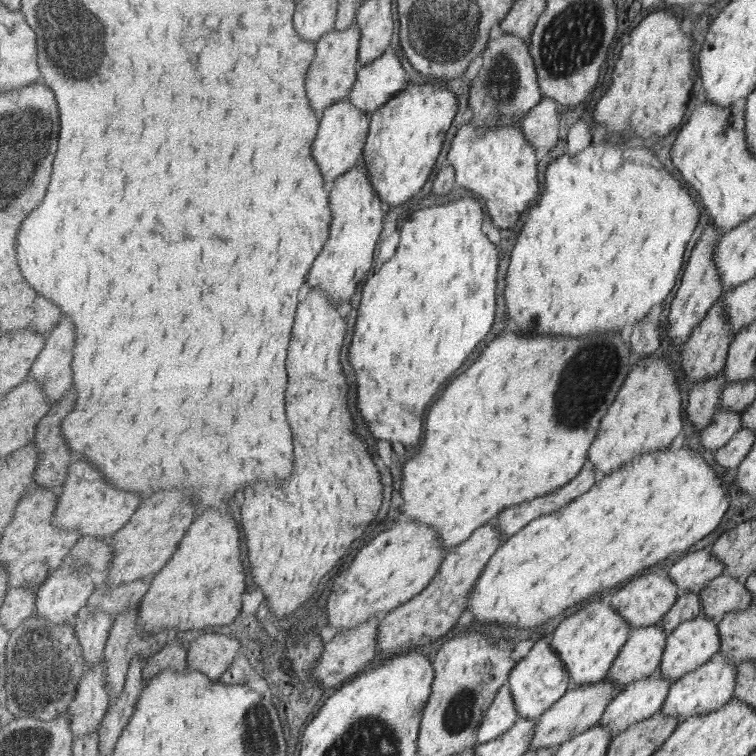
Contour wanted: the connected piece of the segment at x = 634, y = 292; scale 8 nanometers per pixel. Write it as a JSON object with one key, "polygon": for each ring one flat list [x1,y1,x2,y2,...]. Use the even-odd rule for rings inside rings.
{"polygon":[[601,144,591,146,577,156,564,153,549,163,545,173,547,190,541,195,539,202,529,212,528,220,519,233,519,238,511,254,510,266,506,274,504,300,507,300,509,320,515,322,519,332,525,334,545,334,545,336,585,336,593,332,619,332,627,326,639,324,653,309,659,305,675,288,677,278,683,270,683,260,687,246,699,226,699,206,695,198,688,194,681,181,671,174,653,174,653,168,663,170,663,164,653,154,651,148,625,148,623,144]]}

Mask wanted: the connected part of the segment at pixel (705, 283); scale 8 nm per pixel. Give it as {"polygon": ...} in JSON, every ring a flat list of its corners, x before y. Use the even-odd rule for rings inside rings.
{"polygon":[[715,225,709,226,702,232,700,239,696,242,686,270,680,280,679,290,676,292,670,311,668,312,669,332,667,335,675,345,683,346,694,334,695,327,702,324,711,308,725,293,722,276,719,275,719,267,715,263,714,250,719,242,719,229]]}

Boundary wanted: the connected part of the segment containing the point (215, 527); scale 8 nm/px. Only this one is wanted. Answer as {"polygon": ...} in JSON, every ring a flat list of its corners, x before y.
{"polygon":[[207,510,191,526,175,558,171,558,159,576,154,576,140,603,136,628,139,634,155,634,165,628,184,631,233,624,243,606,247,570,241,530,231,512,219,514,219,510]]}

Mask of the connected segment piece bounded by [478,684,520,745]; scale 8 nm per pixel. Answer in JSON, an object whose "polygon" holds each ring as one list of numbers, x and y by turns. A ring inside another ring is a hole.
{"polygon":[[507,684,499,690,490,710,486,713,486,718,478,732,478,743,483,745,503,737,503,734,511,730,519,718,518,708,515,707,514,692]]}

